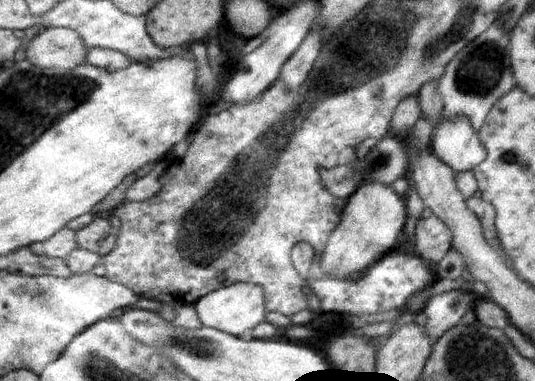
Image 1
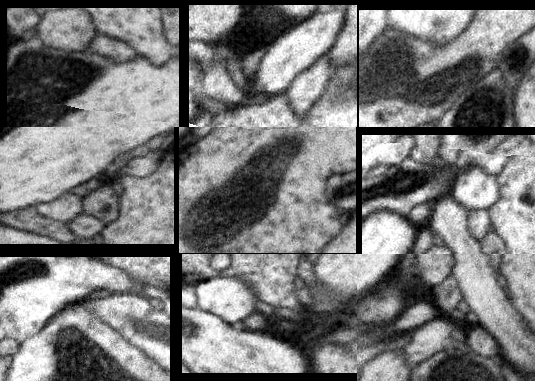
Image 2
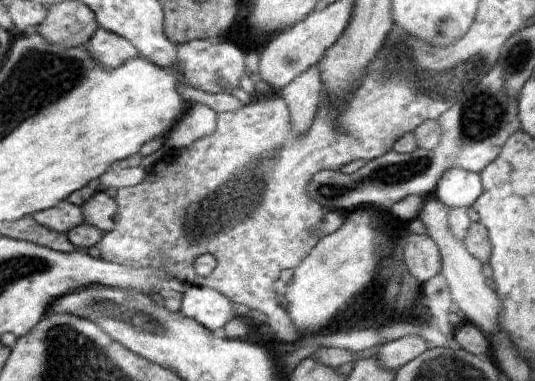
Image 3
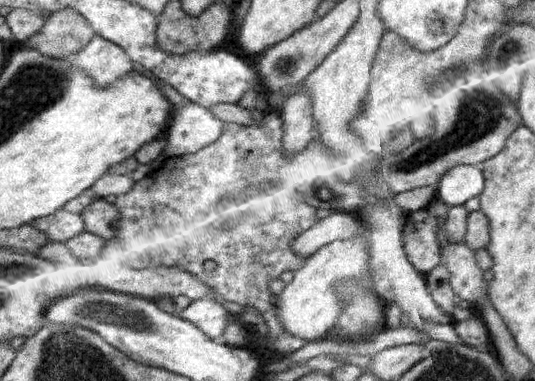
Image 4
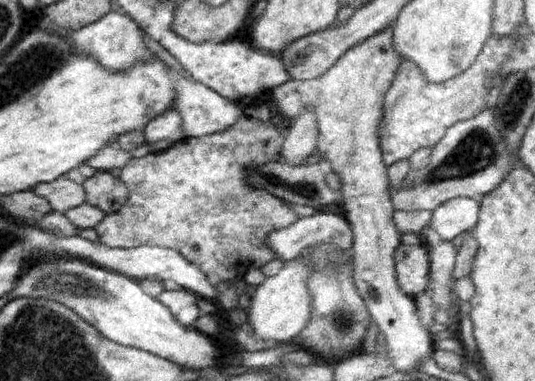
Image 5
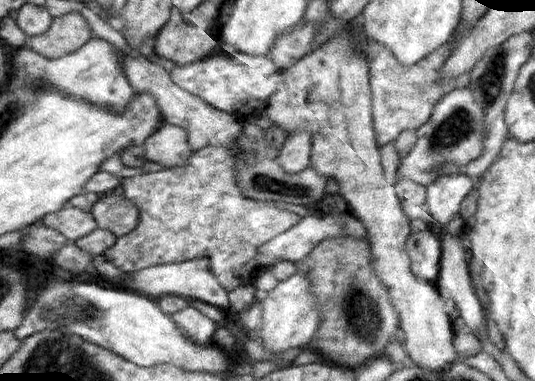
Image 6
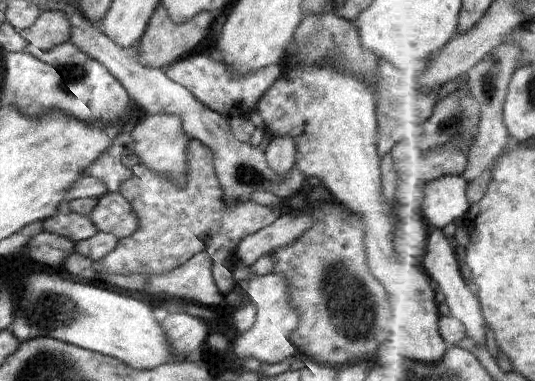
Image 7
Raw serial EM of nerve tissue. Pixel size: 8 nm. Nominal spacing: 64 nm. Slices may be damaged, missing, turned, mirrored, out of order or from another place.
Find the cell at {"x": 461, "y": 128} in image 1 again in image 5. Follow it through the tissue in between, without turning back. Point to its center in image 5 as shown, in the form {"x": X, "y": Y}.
{"x": 455, "y": 217}

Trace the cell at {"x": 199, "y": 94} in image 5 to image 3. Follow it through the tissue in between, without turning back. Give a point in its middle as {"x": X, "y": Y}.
{"x": 201, "y": 121}

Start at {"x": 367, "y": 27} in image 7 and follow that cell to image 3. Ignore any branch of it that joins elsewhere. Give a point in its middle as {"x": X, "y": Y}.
{"x": 438, "y": 3}

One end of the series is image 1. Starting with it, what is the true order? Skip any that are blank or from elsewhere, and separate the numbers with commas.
1, 2, 3, 4, 5, 6, 7

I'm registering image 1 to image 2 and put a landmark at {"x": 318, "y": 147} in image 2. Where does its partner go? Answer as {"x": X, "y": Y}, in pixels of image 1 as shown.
{"x": 303, "y": 142}

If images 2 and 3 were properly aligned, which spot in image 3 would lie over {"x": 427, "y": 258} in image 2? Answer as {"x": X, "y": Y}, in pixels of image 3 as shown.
{"x": 417, "y": 257}

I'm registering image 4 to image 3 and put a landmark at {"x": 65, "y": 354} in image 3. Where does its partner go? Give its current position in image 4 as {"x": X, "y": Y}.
{"x": 70, "y": 359}

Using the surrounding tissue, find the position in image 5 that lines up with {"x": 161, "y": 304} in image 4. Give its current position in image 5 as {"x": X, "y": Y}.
{"x": 145, "y": 286}

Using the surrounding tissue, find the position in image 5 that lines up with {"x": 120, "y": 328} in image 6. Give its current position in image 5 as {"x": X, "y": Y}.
{"x": 100, "y": 304}

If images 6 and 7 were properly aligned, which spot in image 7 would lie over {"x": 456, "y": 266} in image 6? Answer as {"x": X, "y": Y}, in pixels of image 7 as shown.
{"x": 445, "y": 250}

